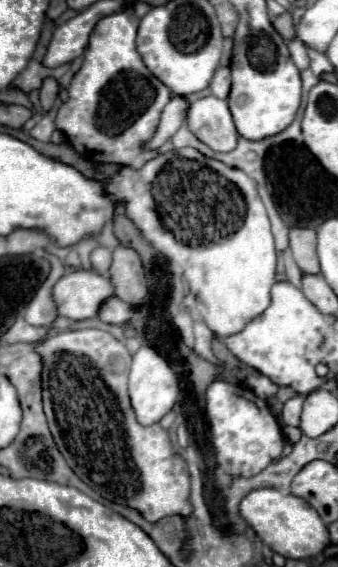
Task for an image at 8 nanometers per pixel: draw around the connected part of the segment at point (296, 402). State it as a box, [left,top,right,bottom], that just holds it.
[282,395,304,427]

